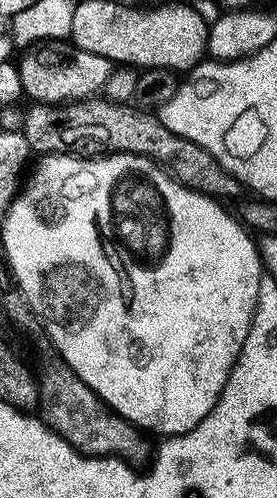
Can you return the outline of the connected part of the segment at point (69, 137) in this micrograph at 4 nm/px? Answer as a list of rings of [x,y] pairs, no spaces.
[[[104,97],[82,99],[79,103],[62,106],[35,103],[30,107],[32,109],[28,113],[26,111],[23,117],[23,134],[34,154],[64,154],[66,149],[77,149],[84,139],[90,139],[97,147],[106,143],[110,152],[125,151],[128,155],[142,155],[158,165],[164,165],[184,187],[212,195],[218,201],[237,199],[243,194],[241,182],[226,174],[223,165],[219,165],[219,161],[215,161],[207,149],[179,137],[148,110],[128,103],[113,103]]]

